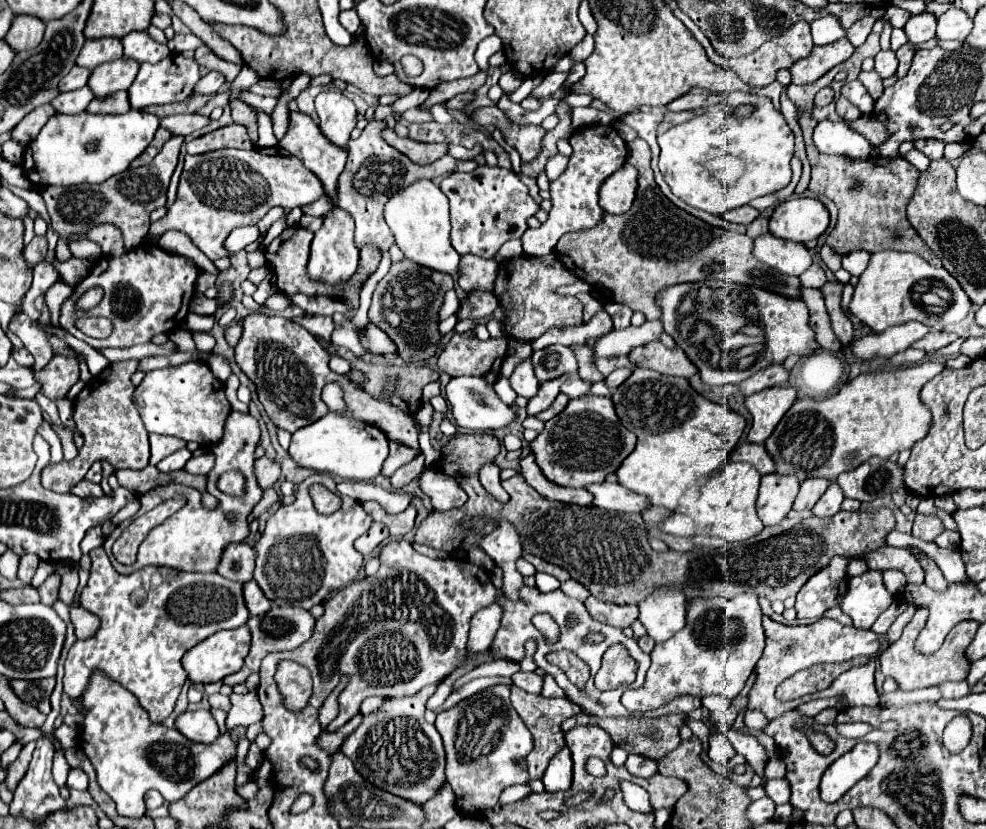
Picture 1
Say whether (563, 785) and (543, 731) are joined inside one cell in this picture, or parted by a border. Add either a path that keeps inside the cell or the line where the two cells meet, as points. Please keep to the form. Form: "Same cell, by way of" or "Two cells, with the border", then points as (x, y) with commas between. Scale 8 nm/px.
Two cells, with the border (541, 779), (552, 757), (566, 746)

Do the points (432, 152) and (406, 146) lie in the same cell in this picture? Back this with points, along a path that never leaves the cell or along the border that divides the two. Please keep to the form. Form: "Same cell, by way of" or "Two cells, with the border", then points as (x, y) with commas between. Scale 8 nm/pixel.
Same cell, by way of (419, 152)

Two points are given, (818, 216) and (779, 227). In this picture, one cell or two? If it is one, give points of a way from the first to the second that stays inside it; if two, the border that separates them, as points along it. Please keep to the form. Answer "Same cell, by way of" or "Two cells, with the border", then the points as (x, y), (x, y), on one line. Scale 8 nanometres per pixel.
Same cell, by way of (785, 217)

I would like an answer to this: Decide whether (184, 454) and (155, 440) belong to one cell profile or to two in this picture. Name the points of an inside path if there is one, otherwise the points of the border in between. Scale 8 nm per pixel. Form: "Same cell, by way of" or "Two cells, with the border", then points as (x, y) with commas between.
Two cells, with the border (155, 466), (162, 459), (168, 457), (168, 455), (172, 455), (172, 453), (186, 446)

